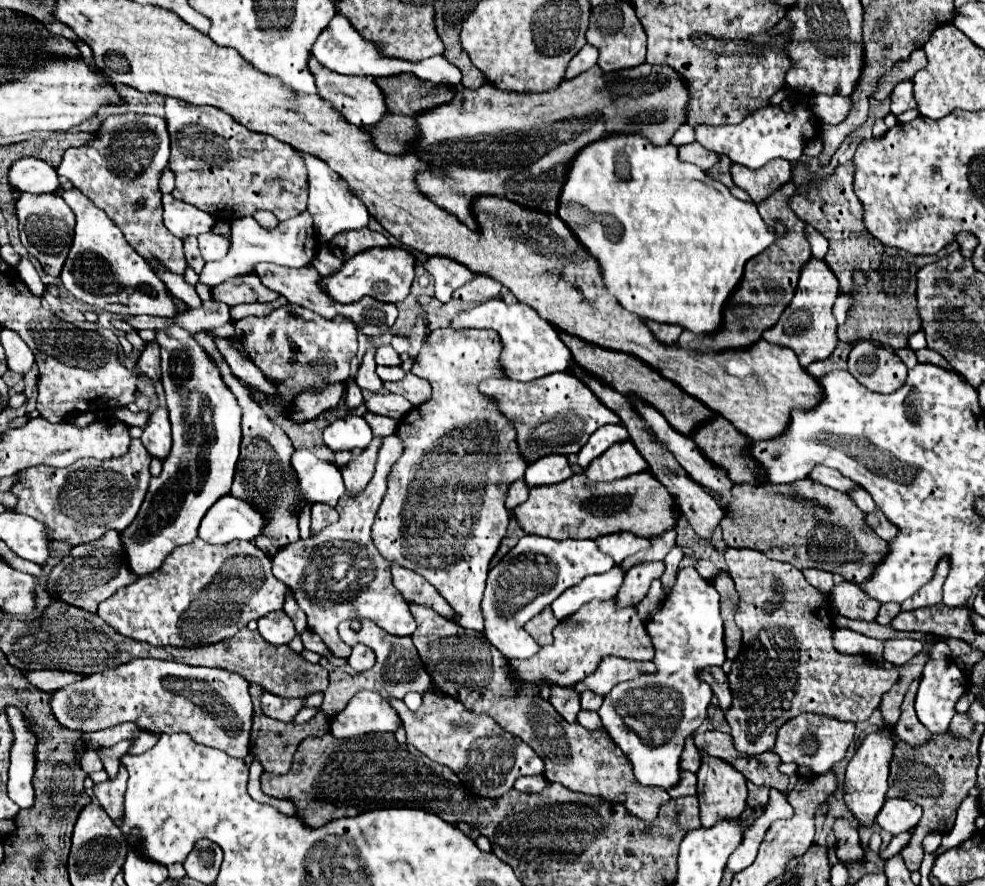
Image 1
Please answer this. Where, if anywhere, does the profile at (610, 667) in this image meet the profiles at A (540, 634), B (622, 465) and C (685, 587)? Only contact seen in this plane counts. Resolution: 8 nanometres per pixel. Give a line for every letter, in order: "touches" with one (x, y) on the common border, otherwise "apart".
A: apart
B: apart
C: touches (632, 678)

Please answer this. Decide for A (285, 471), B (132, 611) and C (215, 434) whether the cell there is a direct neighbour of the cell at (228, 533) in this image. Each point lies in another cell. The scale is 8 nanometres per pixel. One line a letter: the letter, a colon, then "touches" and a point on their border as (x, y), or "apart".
A: touches (257, 506)
B: touches (223, 543)
C: touches (207, 512)

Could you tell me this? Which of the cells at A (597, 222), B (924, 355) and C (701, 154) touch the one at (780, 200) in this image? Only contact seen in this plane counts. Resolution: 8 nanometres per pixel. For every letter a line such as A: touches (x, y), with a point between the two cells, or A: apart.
A: touches (729, 294)
B: apart
C: apart

